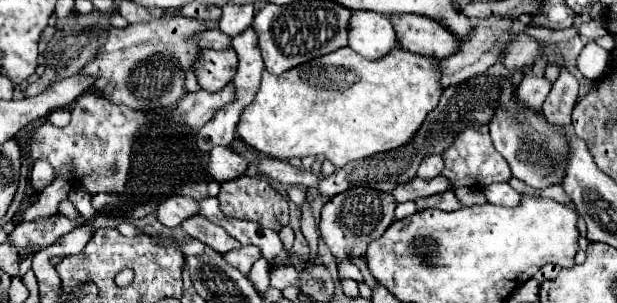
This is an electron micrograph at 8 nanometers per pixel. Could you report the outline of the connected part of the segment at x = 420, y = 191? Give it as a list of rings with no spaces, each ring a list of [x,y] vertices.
[[[438,175],[436,179],[412,179],[408,183],[402,183],[398,185],[394,191],[390,191],[394,195],[394,199],[398,203],[404,203],[404,201],[412,201],[416,197],[428,197],[428,195],[436,195],[436,193],[444,193],[452,189],[452,183],[448,183],[448,179],[444,179],[442,175]]]

